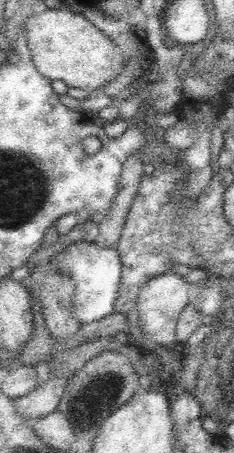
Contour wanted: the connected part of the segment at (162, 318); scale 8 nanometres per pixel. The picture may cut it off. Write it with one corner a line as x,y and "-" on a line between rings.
168,273
148,280
140,288
135,308
138,310
139,329
143,339
174,349
174,345
177,343
176,325
180,314
189,303
188,284
179,275

